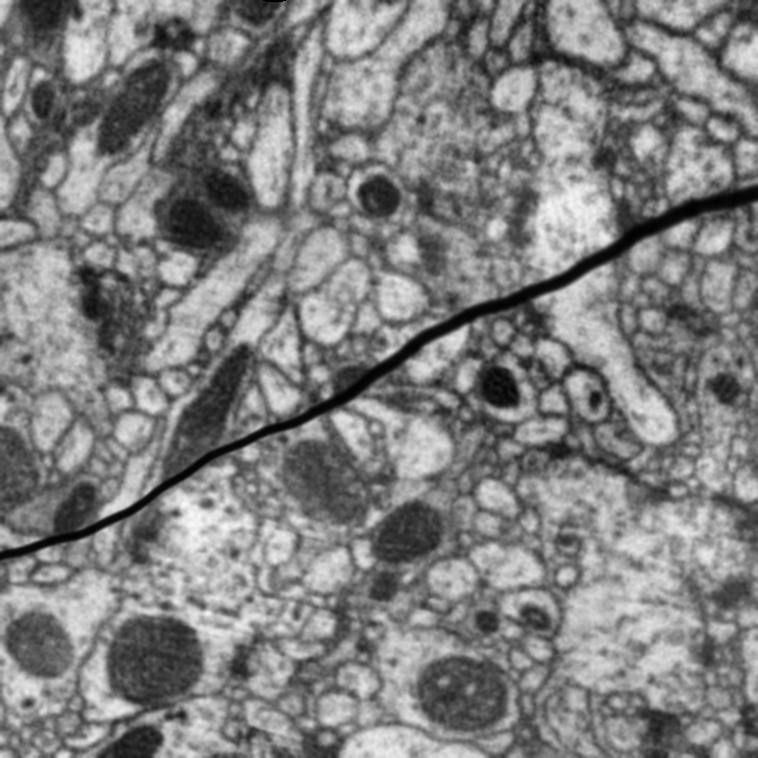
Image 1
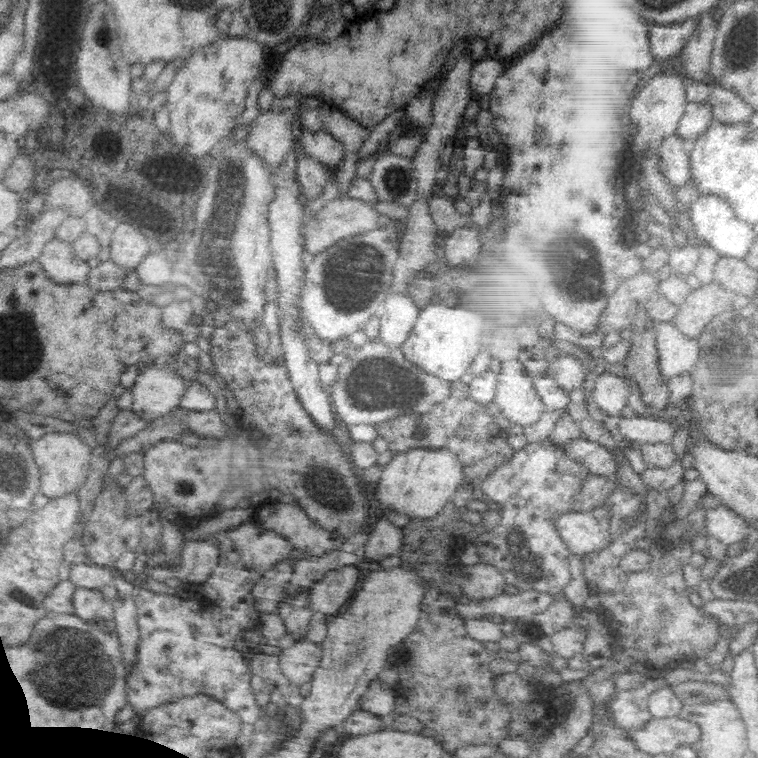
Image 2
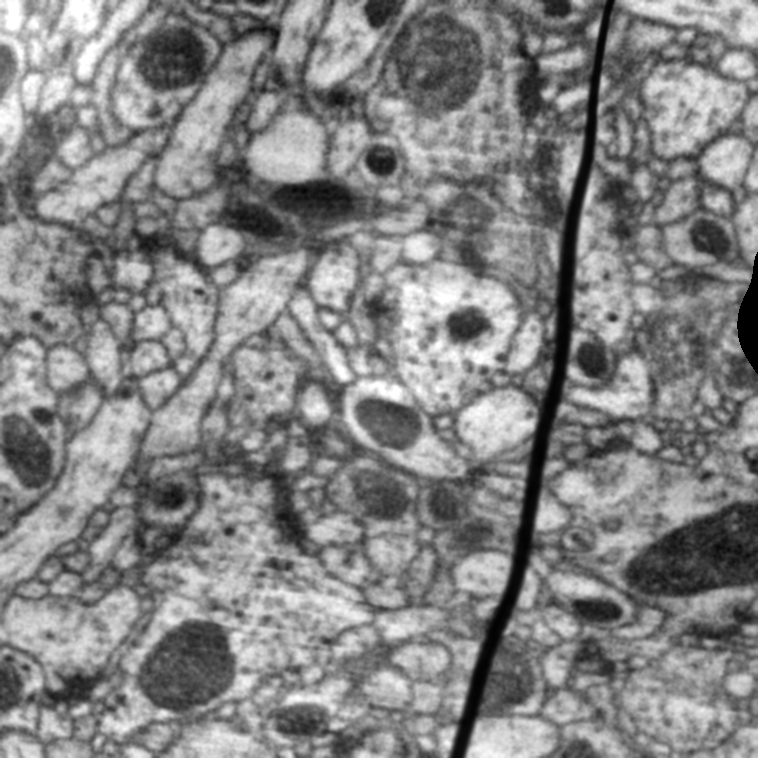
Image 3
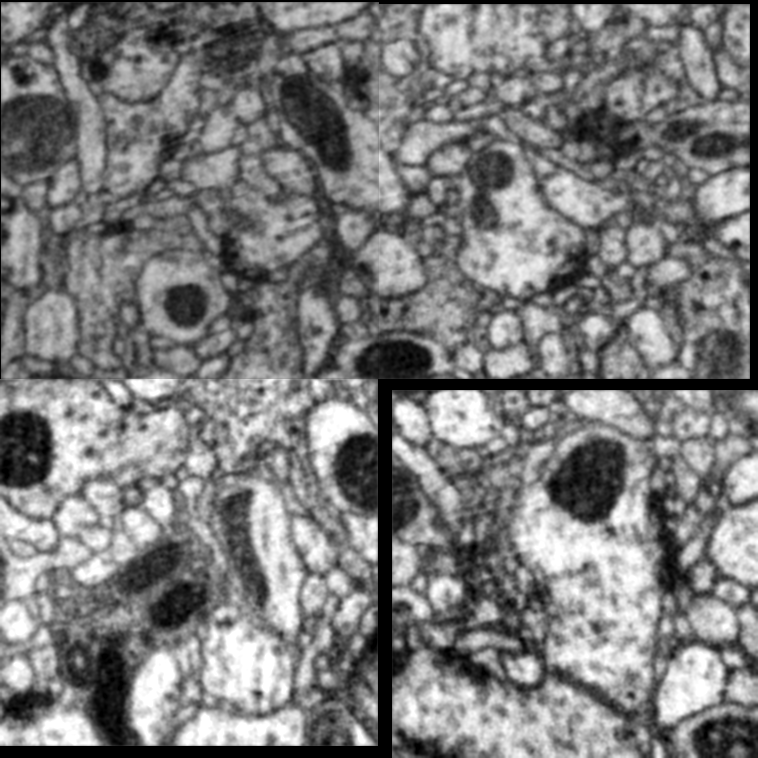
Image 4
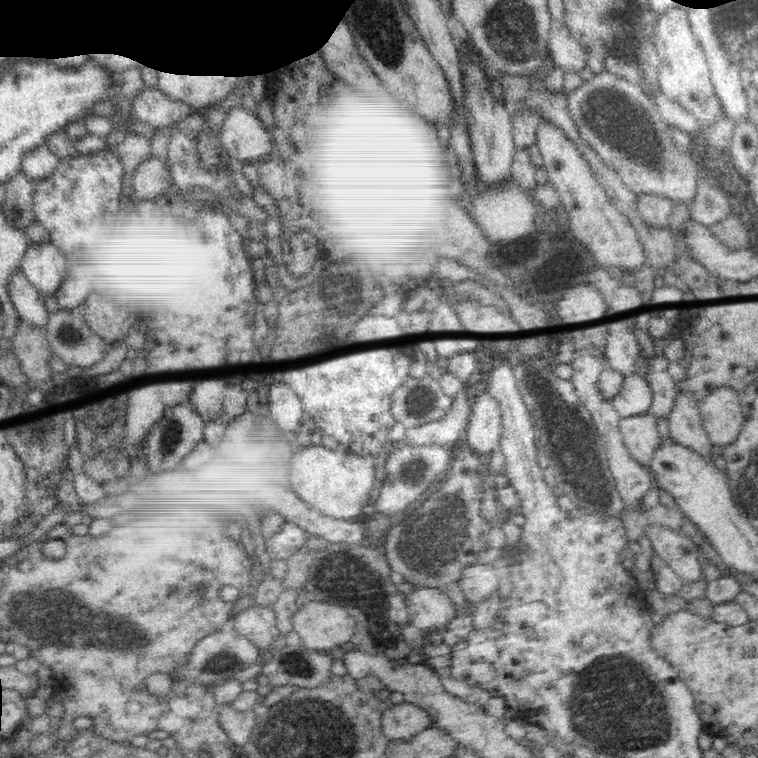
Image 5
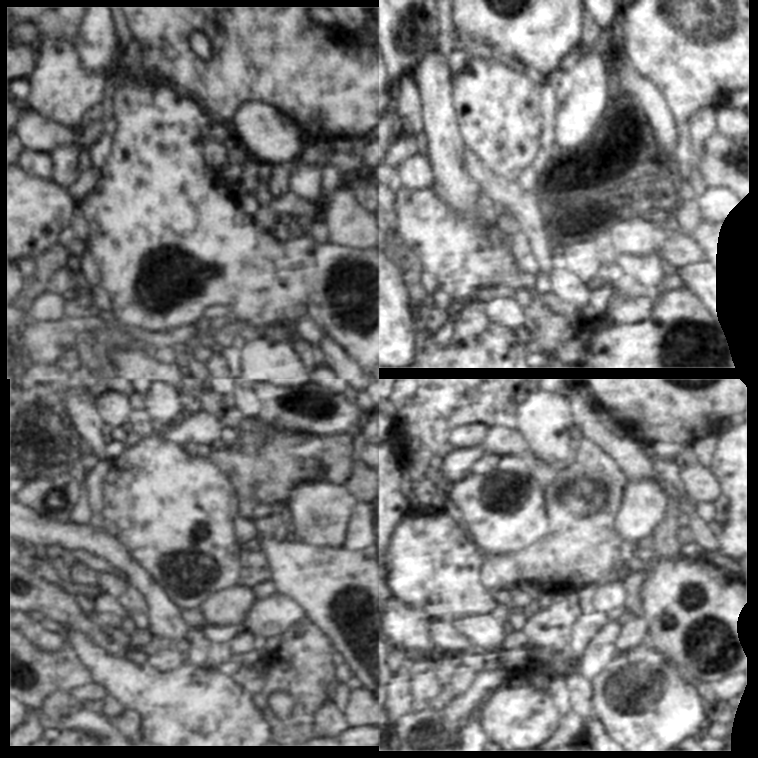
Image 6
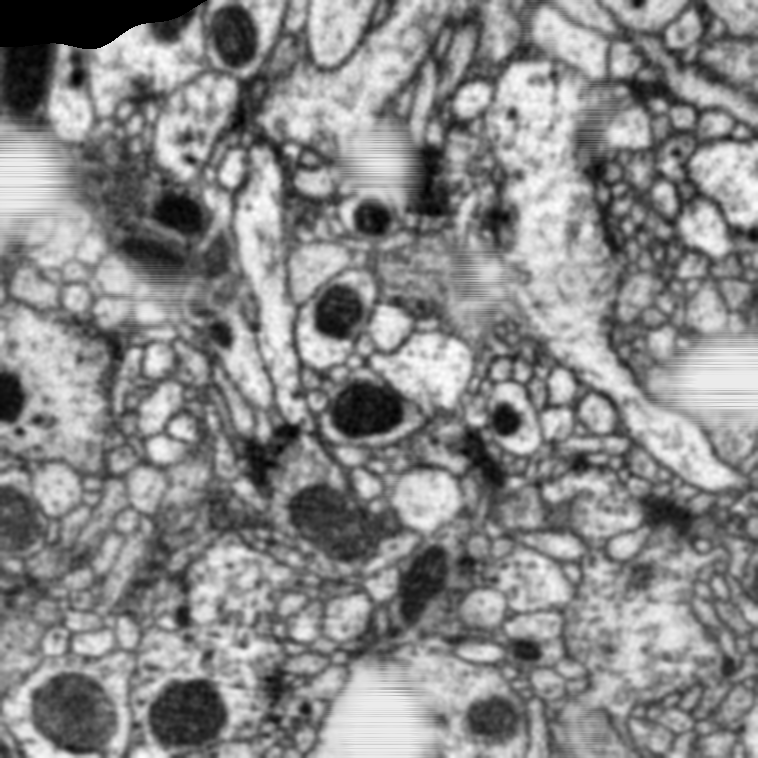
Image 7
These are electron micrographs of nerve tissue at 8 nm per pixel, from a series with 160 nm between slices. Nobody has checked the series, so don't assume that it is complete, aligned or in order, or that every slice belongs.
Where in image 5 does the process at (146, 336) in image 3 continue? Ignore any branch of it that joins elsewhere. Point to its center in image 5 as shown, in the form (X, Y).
(622, 350)

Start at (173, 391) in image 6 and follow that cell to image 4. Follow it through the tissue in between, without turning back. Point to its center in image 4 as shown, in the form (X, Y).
(554, 359)

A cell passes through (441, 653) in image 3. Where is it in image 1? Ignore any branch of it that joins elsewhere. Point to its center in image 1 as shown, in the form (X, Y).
(362, 682)

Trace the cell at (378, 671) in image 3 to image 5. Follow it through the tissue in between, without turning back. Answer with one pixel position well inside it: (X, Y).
(433, 746)

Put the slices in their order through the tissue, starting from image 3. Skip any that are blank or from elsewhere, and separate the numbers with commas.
3, 5, 1, 7, 2, 4, 6

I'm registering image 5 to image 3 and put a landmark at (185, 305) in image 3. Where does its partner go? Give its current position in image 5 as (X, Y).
(598, 335)

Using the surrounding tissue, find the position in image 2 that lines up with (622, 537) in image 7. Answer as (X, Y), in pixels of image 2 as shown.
(624, 514)

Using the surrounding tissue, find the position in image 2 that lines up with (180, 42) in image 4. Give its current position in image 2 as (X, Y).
(230, 743)

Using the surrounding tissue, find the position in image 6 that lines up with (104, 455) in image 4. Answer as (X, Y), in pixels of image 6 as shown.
(604, 330)

